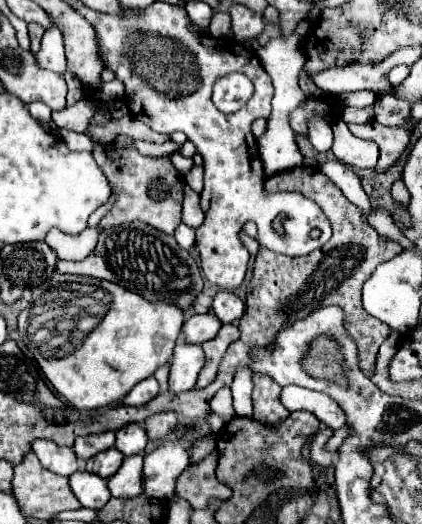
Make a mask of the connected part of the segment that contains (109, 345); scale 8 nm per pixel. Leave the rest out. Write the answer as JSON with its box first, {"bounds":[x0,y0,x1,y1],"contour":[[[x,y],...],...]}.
{"bounds":[36,280,184,410],"contour":[[[100,280],[100,286],[104,286],[104,290],[110,294],[112,302],[108,304],[106,310],[96,310],[94,318],[86,316],[88,330],[82,338],[80,350],[76,350],[74,354],[68,354],[68,358],[40,358],[40,354],[36,354],[36,362],[46,374],[46,378],[50,380],[50,384],[56,388],[58,394],[62,394],[78,410],[94,410],[100,406],[114,404],[120,398],[124,398],[138,382],[142,382],[144,378],[150,378],[156,372],[156,368],[164,366],[172,358],[176,338],[184,322],[184,314],[180,312],[180,308],[172,304],[146,302],[140,294],[134,294],[112,282]]]}

